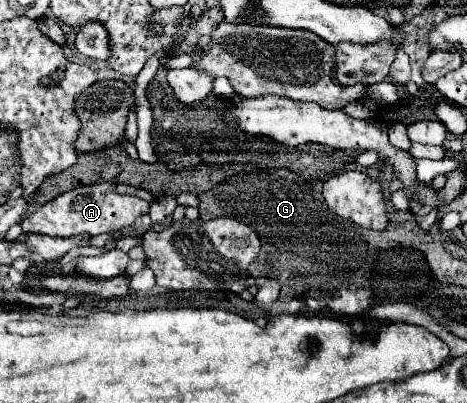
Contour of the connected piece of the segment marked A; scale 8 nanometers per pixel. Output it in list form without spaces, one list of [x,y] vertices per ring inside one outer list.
[[[110,163],[102,169],[102,181],[96,185],[86,185],[86,187],[78,187],[72,189],[52,201],[48,201],[46,205],[42,205],[36,213],[32,213],[30,217],[26,217],[22,221],[22,229],[26,233],[44,233],[44,235],[100,235],[100,233],[108,233],[112,229],[122,229],[134,223],[134,219],[142,213],[148,213],[150,203],[142,201],[140,197],[132,197],[132,195],[118,195],[114,191],[114,183],[112,179],[120,173],[120,167]]]

